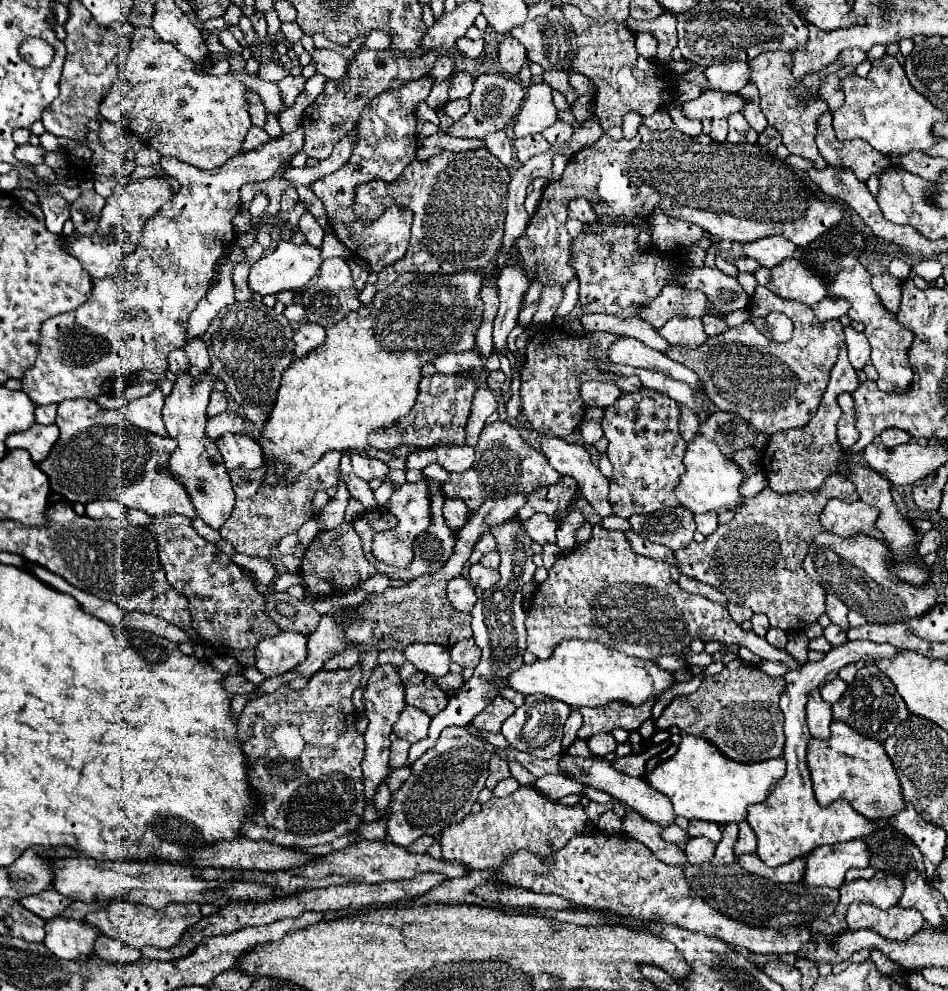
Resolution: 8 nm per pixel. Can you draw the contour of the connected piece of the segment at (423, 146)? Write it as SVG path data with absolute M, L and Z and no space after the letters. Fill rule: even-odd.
M438 131L436 135L424 139L416 151L416 157L420 161L424 159L430 159L432 155L438 155L446 149L458 149L458 151L468 151L468 149L480 149L484 147L484 141L480 139L454 139L454 137L448 137L444 135L442 131Z

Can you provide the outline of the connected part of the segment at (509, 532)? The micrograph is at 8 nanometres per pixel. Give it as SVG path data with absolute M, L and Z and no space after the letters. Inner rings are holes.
M512 517L510 521L502 523L502 525L494 525L490 529L490 533L496 539L496 549L502 557L500 561L500 581L486 589L484 595L478 599L478 603L472 609L472 631L474 631L474 641L476 645L482 649L482 659L478 663L478 667L474 669L474 675L470 681L464 683L464 687L460 689L458 695L450 697L448 707L444 711L440 711L428 729L428 737L418 741L416 745L410 747L410 755L408 755L408 767L412 767L412 763L422 757L422 753L426 753L426 749L432 749L434 743L440 737L440 731L444 727L450 725L468 725L498 693L500 689L506 685L506 677L516 671L522 665L522 653L526 649L526 627L524 627L524 619L526 613L522 609L522 591L520 585L532 581L536 565L532 563L532 541L526 537L526 531L522 529L522 521Z

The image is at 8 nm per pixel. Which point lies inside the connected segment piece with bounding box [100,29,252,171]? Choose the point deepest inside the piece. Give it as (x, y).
(201, 120)

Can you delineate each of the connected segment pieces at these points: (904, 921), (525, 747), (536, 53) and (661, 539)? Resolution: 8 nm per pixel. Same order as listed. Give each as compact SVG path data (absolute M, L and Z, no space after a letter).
M852 903L846 911L846 921L850 931L872 929L892 941L906 941L906 937L918 933L924 925L924 917L916 909L902 909L896 905L884 911L870 903Z
M526 697L524 705L518 707L502 725L502 735L506 741L524 753L530 753L540 759L552 759L554 755L562 753L562 727L570 715L570 707L562 701L554 701L550 697Z
M554 7L548 15L538 17L538 19L526 19L520 27L514 27L512 37L518 39L526 53L528 59L532 63L542 65L546 71L550 69L560 69L560 71L570 71L570 63L574 59L574 51L576 51L576 33L572 31L570 23L566 21L566 17L562 15L560 7Z
M684 507L662 509L648 515L634 515L628 521L634 533L652 543L662 543L672 551L692 543L692 535L696 531L694 515Z

